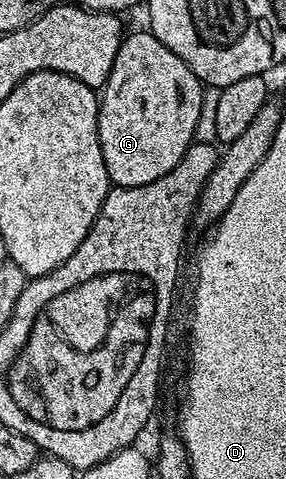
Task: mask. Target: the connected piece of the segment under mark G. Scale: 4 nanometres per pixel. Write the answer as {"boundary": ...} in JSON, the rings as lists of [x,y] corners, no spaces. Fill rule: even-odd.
{"boundary":[[[128,32],[99,97],[99,142],[107,178],[120,189],[161,179],[195,141],[204,84],[180,57],[152,33]]]}

